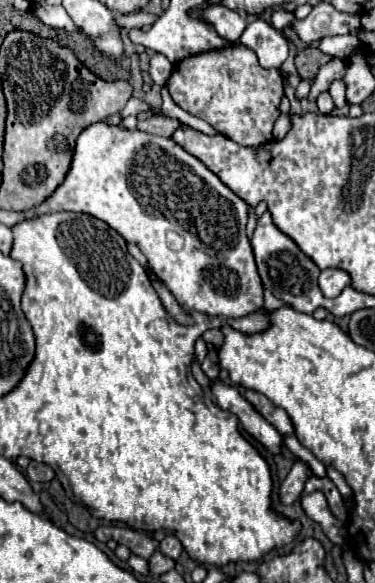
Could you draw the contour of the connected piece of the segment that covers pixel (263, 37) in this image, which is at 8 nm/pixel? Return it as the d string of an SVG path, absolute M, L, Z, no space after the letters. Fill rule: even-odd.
M260 18L252 20L240 38L231 44L242 44L252 48L258 54L262 68L280 68L280 64L288 58L284 36Z

